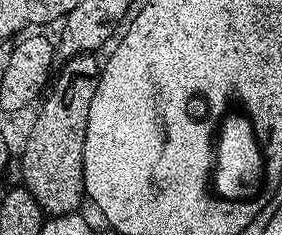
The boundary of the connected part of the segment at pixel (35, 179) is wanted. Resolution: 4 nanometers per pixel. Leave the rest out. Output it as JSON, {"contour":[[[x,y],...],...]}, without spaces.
{"contour":[[[83,55],[71,57],[65,62],[62,70],[49,82],[41,102],[42,110],[26,137],[26,146],[22,149],[22,181],[24,188],[33,195],[36,203],[40,203],[43,214],[77,213],[84,205],[86,184],[84,183],[84,139],[88,127],[88,107],[92,103],[92,95],[96,95],[96,87],[100,76],[100,61],[97,56]]]}

